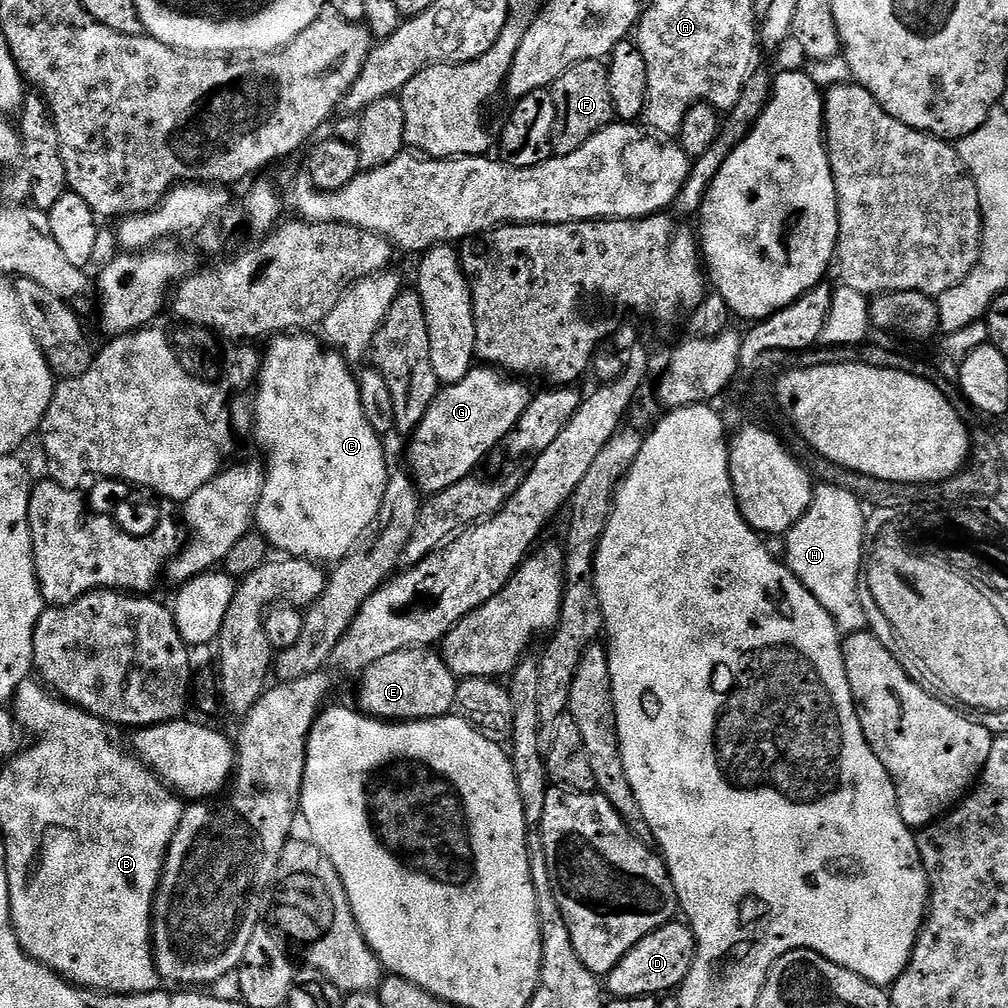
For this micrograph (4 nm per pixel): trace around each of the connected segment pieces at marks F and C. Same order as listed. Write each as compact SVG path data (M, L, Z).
M603 59L578 62L554 85L556 95L556 135L552 138L552 151L558 156L569 156L591 138L613 123L616 116L614 102L610 98L610 74Z
M276 334L267 341L268 349L263 349L260 361L260 370L254 385L256 392L256 444L264 451L264 485L256 506L255 531L265 536L269 545L276 548L277 553L297 560L310 560L313 562L335 562L340 560L362 538L362 534L374 522L378 515L378 506L382 506L382 494L386 494L386 482L390 475L390 465L384 453L384 442L381 433L375 432L366 422L366 414L362 410L360 385L357 373L351 372L349 361L345 360L339 352L329 350L319 339L312 334Z

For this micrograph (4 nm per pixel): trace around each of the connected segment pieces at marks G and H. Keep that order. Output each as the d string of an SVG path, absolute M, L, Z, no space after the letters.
M476 366L457 384L445 384L436 393L434 402L430 402L430 410L426 410L426 418L416 431L411 433L410 443L406 451L406 468L417 489L424 494L435 494L454 486L459 480L469 479L472 472L495 448L503 445L504 439L514 430L518 418L522 418L522 410L530 406L534 395L520 378L513 378L491 366Z
M825 482L815 489L812 505L802 514L795 526L786 533L788 540L788 556L786 563L794 575L800 579L802 586L818 598L822 610L834 618L836 627L841 633L851 634L862 632L868 628L866 610L862 610L862 602L858 598L858 578L862 575L862 569L866 564L866 544L864 548L864 511L865 505L850 490L840 488L838 485Z

